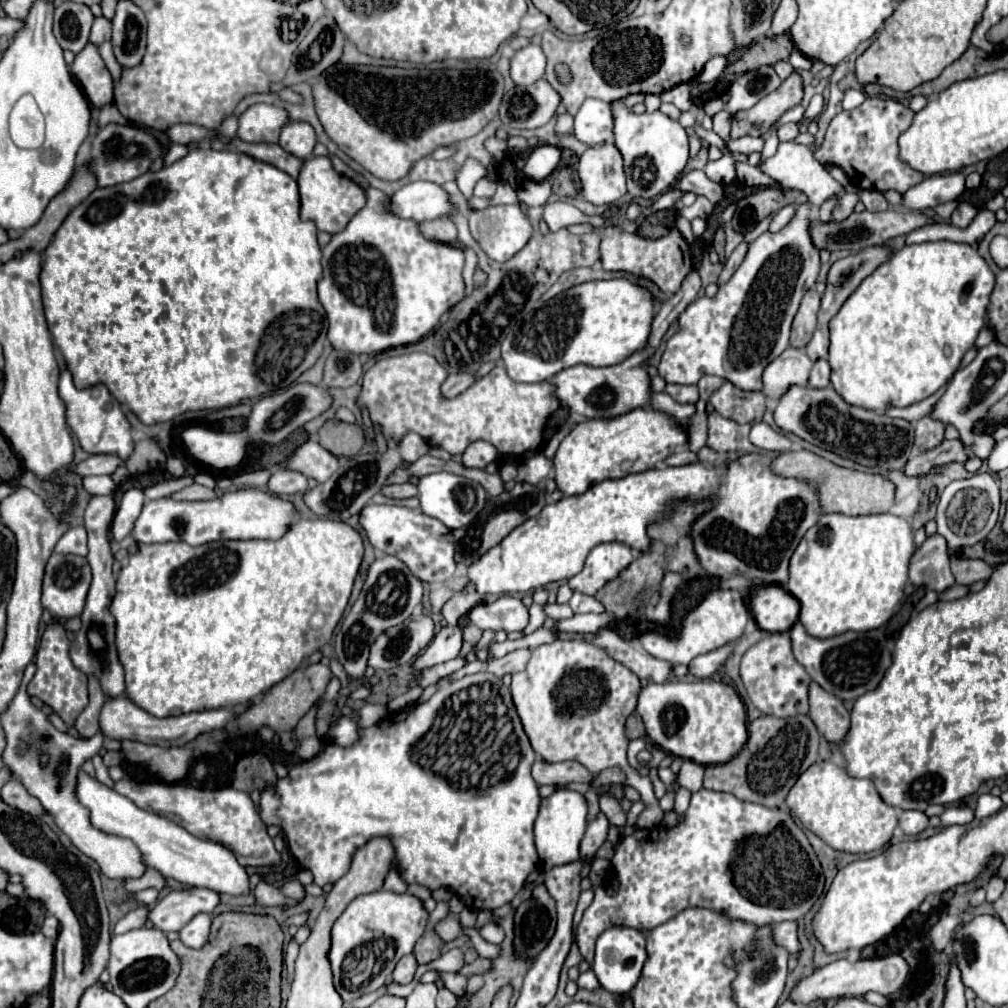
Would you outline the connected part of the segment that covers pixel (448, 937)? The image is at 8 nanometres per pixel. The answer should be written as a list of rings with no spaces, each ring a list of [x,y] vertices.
[[[447,915],[445,919],[441,919],[439,923],[433,925],[433,931],[445,941],[445,943],[451,943],[455,941],[459,935],[461,935],[461,923],[455,915]]]

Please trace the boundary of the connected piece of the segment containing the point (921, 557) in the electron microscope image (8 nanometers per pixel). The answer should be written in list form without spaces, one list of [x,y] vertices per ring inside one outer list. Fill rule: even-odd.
[[[941,535],[927,537],[927,541],[917,547],[909,565],[909,581],[915,587],[927,587],[937,593],[955,585],[949,569],[947,543]]]

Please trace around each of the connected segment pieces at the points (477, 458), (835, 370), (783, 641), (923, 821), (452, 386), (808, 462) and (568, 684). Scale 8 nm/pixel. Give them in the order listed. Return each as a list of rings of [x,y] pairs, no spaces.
[[[473,441],[465,453],[463,453],[463,467],[473,467],[473,469],[485,469],[489,463],[493,463],[497,457],[497,449],[487,443],[487,441]]]
[[[927,241],[921,245],[905,245],[903,249],[899,249],[887,263],[883,263],[881,267],[877,267],[859,287],[853,295],[849,295],[849,299],[843,303],[843,307],[839,309],[839,313],[829,321],[829,331],[831,331],[831,345],[829,345],[829,365],[831,365],[831,385],[833,389],[849,403],[849,405],[857,405],[863,409],[871,409],[871,411],[887,411],[889,407],[909,407],[917,401],[923,401],[927,397],[931,397],[933,393],[937,393],[951,377],[953,373],[959,369],[963,355],[975,345],[975,339],[979,335],[979,331],[985,327],[985,311],[989,305],[989,297],[991,291],[995,287],[995,275],[991,271],[991,267],[987,265],[987,261],[977,253],[977,249],[973,245],[965,245],[965,243],[955,243],[955,241]]]
[[[769,633],[757,645],[753,645],[741,659],[739,675],[751,703],[761,713],[775,717],[795,717],[799,713],[805,715],[809,711],[807,685],[811,679],[793,657],[789,633]]]
[[[901,811],[899,813],[899,827],[905,835],[919,835],[923,829],[927,829],[929,817],[921,811]]]
[[[457,373],[457,375],[449,375],[443,385],[441,385],[441,395],[451,399],[457,397],[459,393],[463,393],[467,387],[471,387],[475,383],[475,375],[471,373]]]
[[[789,451],[773,459],[773,471],[783,477],[799,477],[811,483],[821,495],[823,513],[843,513],[843,515],[869,515],[887,513],[895,503],[895,485],[883,475],[863,473],[847,467],[839,467],[811,451]]]
[[[553,641],[533,649],[525,671],[515,673],[511,681],[513,703],[533,751],[547,763],[579,761],[593,779],[603,769],[621,767],[627,773],[627,785],[635,787],[645,803],[637,827],[647,829],[661,823],[663,811],[649,777],[641,777],[627,763],[625,719],[635,711],[639,691],[641,683],[633,671],[587,641]]]

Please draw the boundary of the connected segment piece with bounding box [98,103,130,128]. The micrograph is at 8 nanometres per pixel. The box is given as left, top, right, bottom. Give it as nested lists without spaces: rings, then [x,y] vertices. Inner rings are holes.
[[[111,103],[105,105],[100,109],[98,118],[99,128],[102,128],[109,123],[116,123],[119,125],[130,124],[129,120],[123,117],[117,107],[115,107],[115,105]]]

